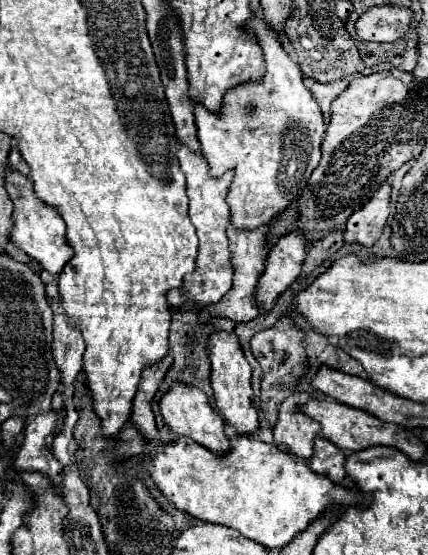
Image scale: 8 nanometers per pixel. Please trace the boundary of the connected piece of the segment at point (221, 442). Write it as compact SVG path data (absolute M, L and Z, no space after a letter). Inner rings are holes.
M176 381L176 383L172 383L172 387L166 391L166 395L160 399L158 405L160 405L160 411L162 411L166 425L174 433L178 433L182 437L190 437L214 453L228 451L228 439L224 435L224 419L218 417L216 411L210 407L208 397L202 389L196 389L196 387L184 385L182 381Z

